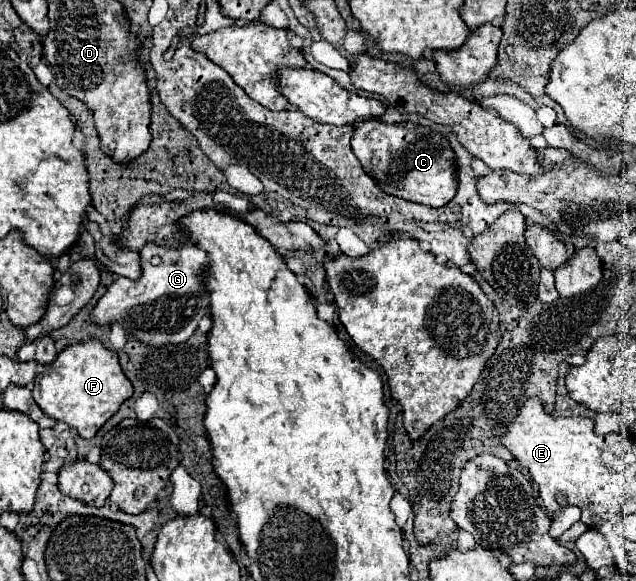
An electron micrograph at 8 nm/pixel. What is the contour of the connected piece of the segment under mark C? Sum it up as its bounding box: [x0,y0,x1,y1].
[351,119,457,207]

